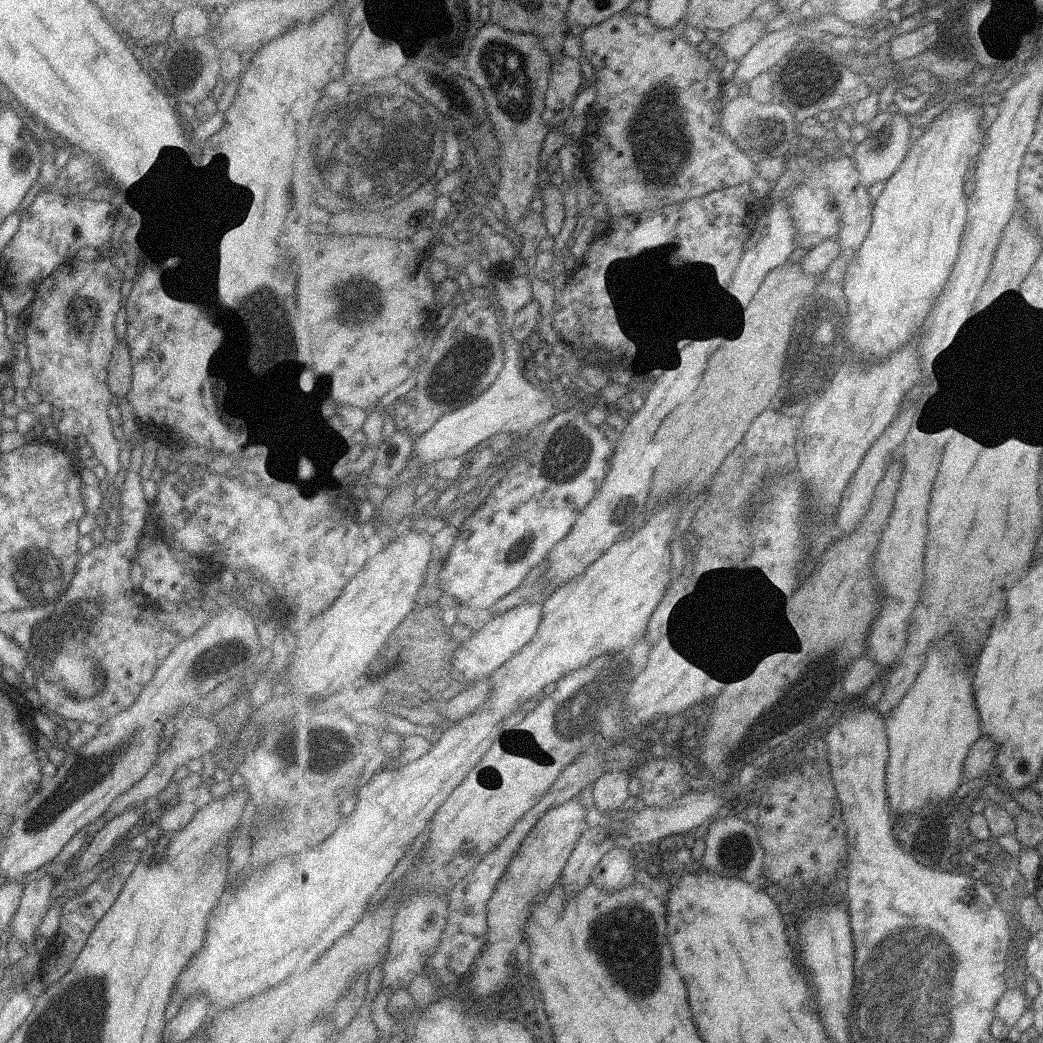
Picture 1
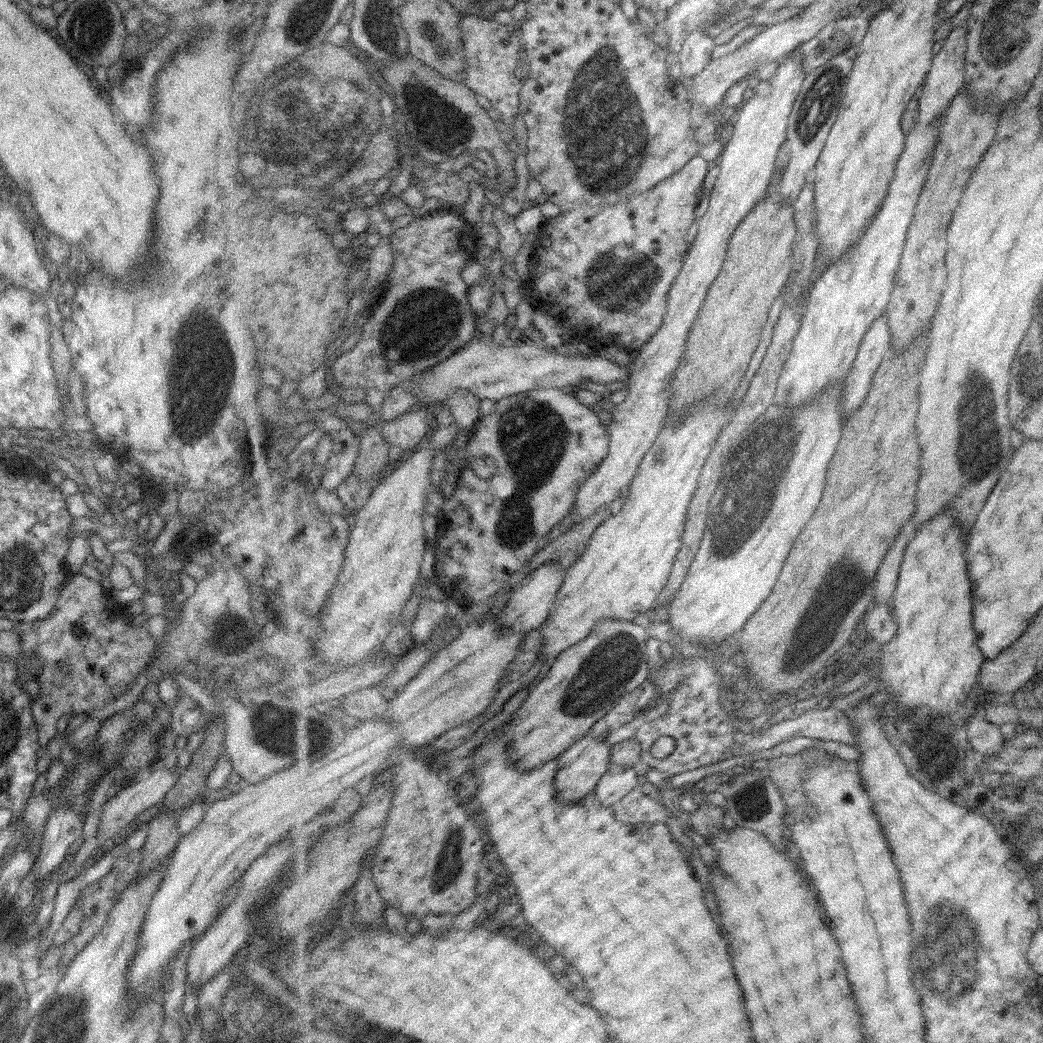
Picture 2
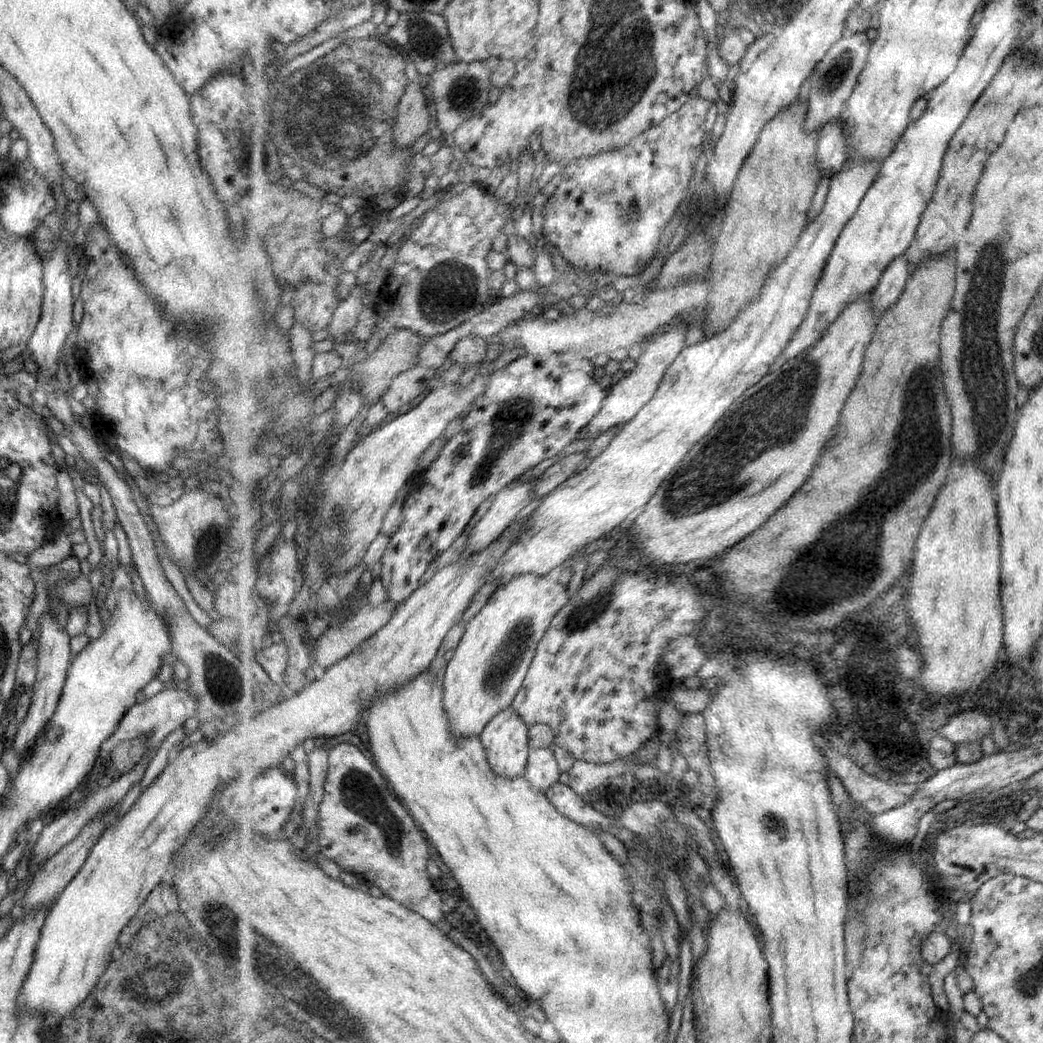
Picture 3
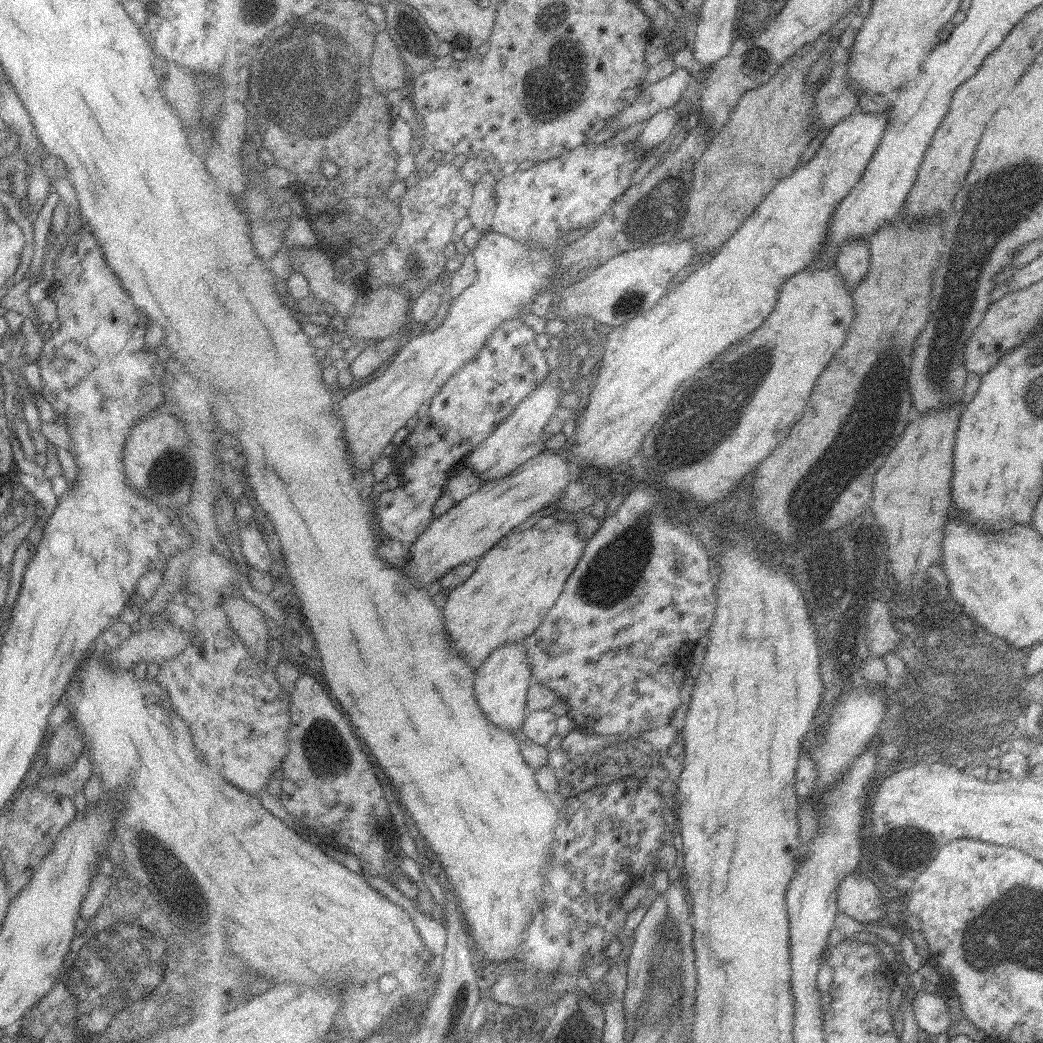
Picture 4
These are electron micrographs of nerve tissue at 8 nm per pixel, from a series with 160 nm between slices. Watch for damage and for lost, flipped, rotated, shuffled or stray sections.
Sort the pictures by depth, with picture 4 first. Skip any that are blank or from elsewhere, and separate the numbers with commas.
4, 3, 2, 1

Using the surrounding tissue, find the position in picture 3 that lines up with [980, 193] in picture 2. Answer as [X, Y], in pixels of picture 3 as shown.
[990, 194]

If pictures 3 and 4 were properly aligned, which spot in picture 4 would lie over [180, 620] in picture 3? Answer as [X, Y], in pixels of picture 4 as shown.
[130, 570]

